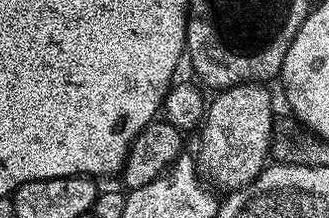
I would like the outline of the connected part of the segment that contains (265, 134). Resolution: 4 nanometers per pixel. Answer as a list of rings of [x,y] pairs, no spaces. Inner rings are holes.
[[[248,81],[230,89],[222,89],[217,97],[208,102],[205,120],[200,126],[201,150],[195,153],[199,172],[210,186],[218,190],[232,191],[250,185],[264,171],[271,161],[271,146],[275,141],[273,135],[273,97],[269,94],[270,86],[265,83]]]

